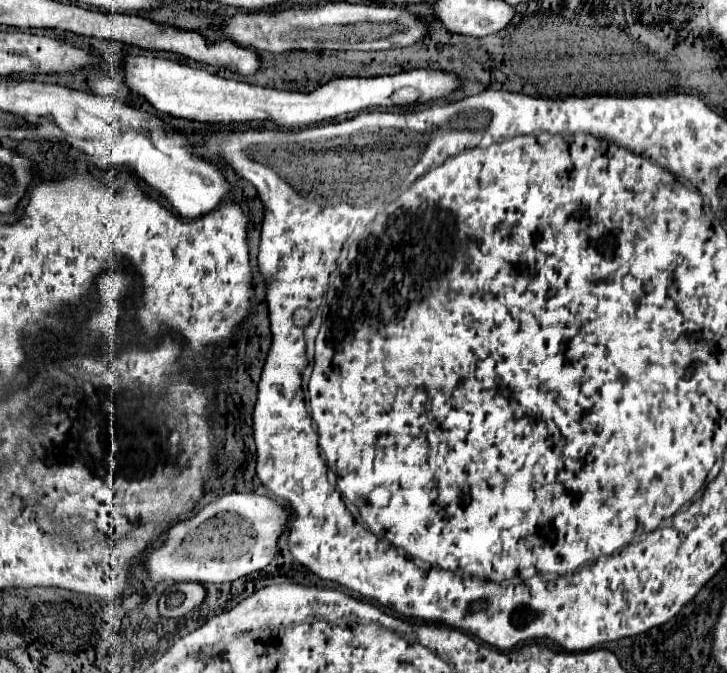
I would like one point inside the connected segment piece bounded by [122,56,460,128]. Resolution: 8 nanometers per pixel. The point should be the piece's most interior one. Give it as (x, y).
(174, 88)

